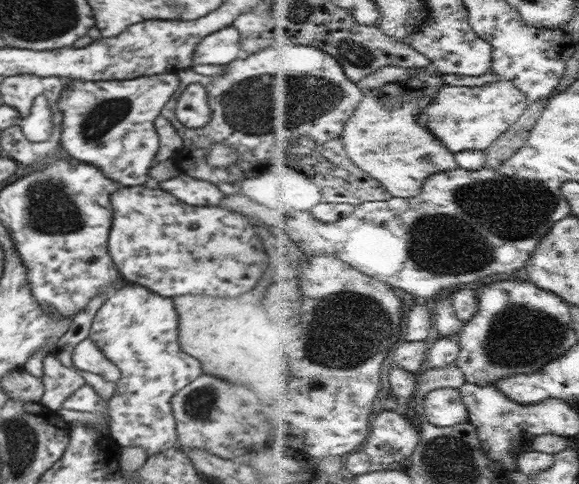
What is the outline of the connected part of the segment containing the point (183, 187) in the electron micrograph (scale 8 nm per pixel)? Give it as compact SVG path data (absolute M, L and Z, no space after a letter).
M184 172L170 180L162 181L160 188L190 206L217 206L224 196L217 185L188 176Z

